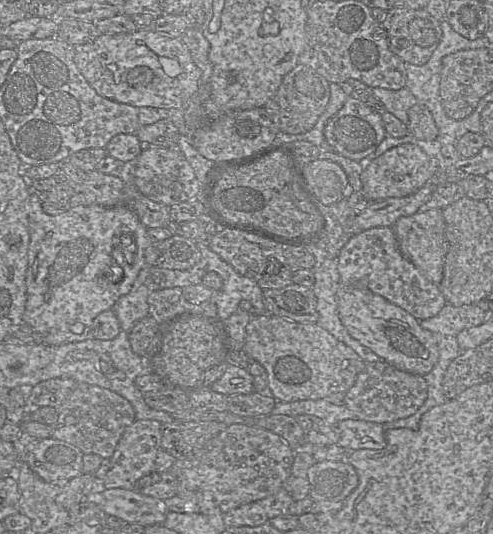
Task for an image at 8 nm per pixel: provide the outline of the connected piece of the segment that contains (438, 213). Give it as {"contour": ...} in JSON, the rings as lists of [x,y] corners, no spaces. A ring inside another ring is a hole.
{"contour":[[[430,209],[426,212],[416,212],[410,216],[400,217],[391,227],[403,256],[439,286],[444,274],[444,260],[447,252],[442,209]]]}

